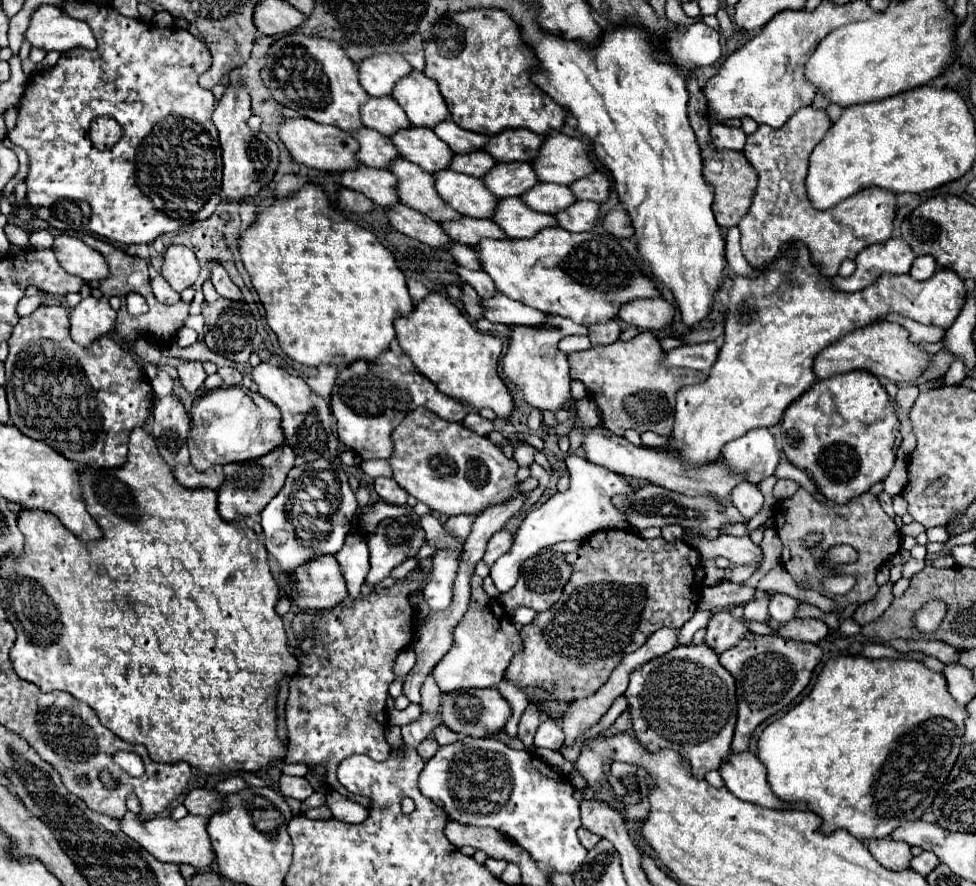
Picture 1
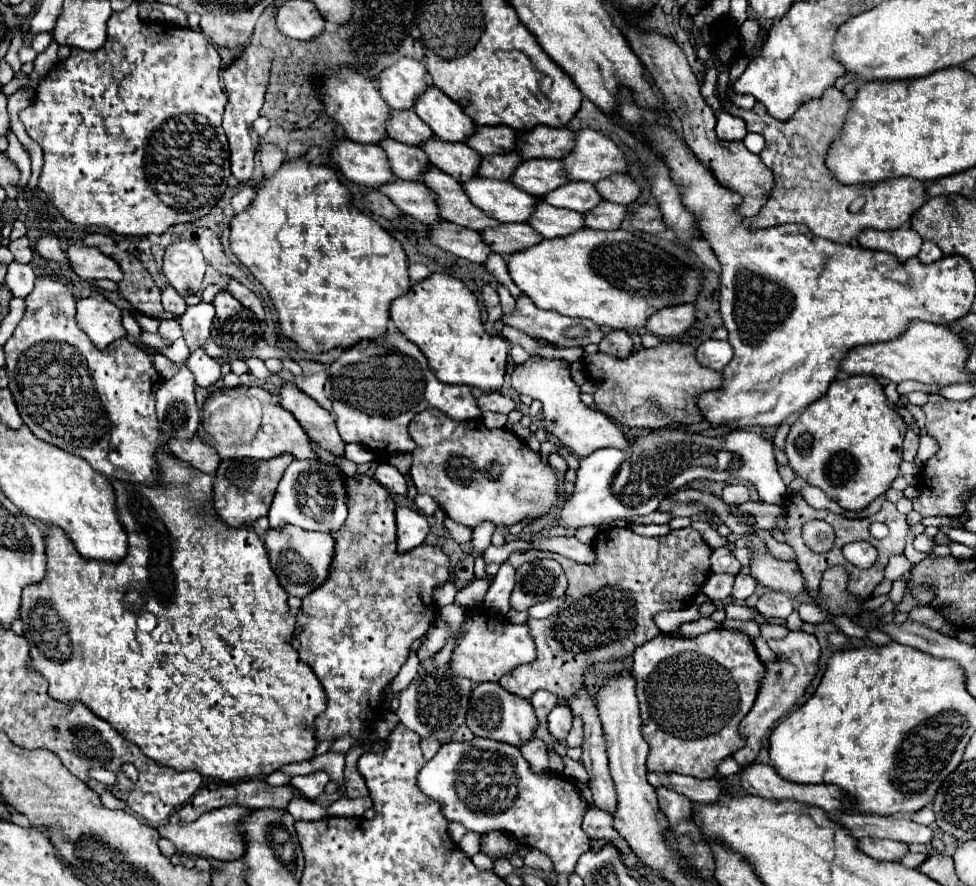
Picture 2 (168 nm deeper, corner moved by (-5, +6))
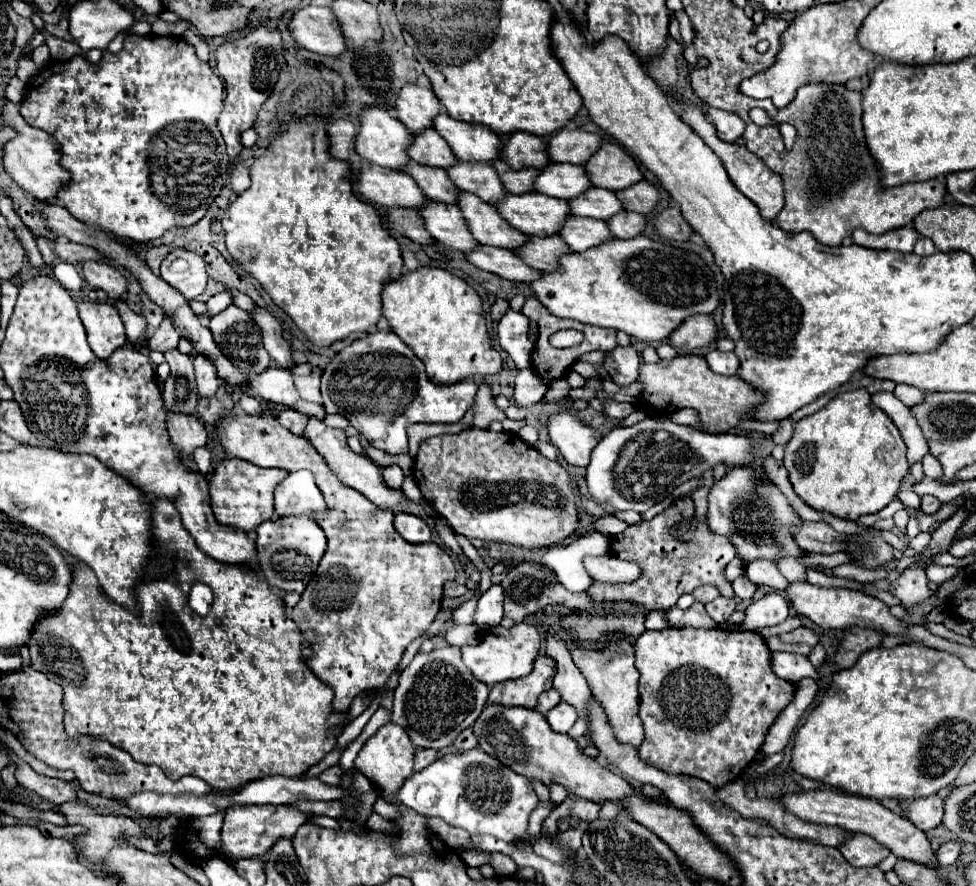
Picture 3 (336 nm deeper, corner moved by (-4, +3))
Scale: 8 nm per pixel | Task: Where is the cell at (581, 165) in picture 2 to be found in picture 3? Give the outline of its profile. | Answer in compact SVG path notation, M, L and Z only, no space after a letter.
M603 142L601 150L585 164L593 186L607 190L625 190L643 180L643 172L633 156L619 144Z

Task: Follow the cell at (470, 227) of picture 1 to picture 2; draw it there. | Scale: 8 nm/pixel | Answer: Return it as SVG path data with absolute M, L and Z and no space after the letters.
M502 223L498 229L484 229L482 241L490 245L492 251L506 255L542 241L542 237L526 223Z

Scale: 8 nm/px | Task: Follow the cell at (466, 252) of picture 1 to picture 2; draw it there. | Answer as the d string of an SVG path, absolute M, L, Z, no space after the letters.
M490 253L490 257L486 259L486 271L492 273L514 297L518 297L522 291L514 285L514 281L508 277L508 269L506 269L506 263L504 263L504 257L500 253Z

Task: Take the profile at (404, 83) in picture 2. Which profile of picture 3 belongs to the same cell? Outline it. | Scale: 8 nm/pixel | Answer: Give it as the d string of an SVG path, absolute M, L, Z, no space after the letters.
M405 84L399 92L395 110L397 118L415 136L417 132L425 132L425 128L433 128L435 116L441 114L441 104L431 90L417 84Z

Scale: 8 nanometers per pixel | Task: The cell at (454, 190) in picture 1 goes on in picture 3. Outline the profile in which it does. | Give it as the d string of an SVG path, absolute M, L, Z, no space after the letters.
M539 192L531 194L507 194L503 202L495 204L499 214L517 230L527 236L557 236L565 216L571 216L569 202L551 198Z

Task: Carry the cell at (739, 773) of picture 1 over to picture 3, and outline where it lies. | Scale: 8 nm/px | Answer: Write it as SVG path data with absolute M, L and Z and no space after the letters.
M823 788L823 790L803 792L803 794L789 794L789 796L781 798L781 802L789 812L797 814L803 820L817 822L817 824L827 824L827 826L839 826L839 828L843 828L847 832L867 834L875 842L889 848L897 858L913 860L917 864L929 864L929 868L939 868L935 850L931 848L931 842L927 840L925 832L915 828L907 818L903 818L899 814L893 814L891 810L883 808L877 800L851 796L851 794L839 794L835 790Z

